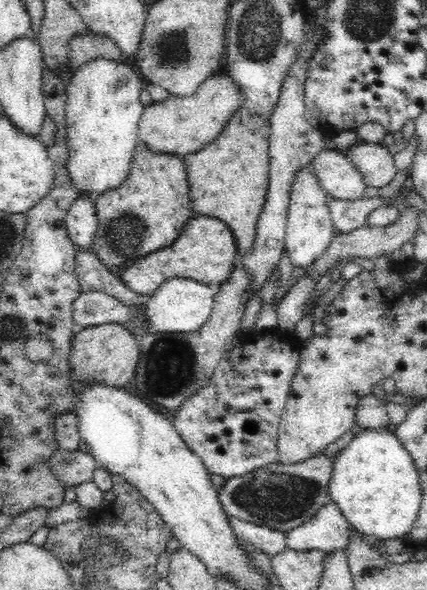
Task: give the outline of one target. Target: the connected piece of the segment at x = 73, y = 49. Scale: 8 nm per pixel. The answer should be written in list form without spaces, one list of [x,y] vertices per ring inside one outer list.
[[[87,28],[84,33],[72,34],[67,41],[67,61],[62,67],[53,71],[58,80],[70,82],[78,67],[97,57],[104,57],[114,61],[125,61],[124,52],[110,36],[96,33]]]

